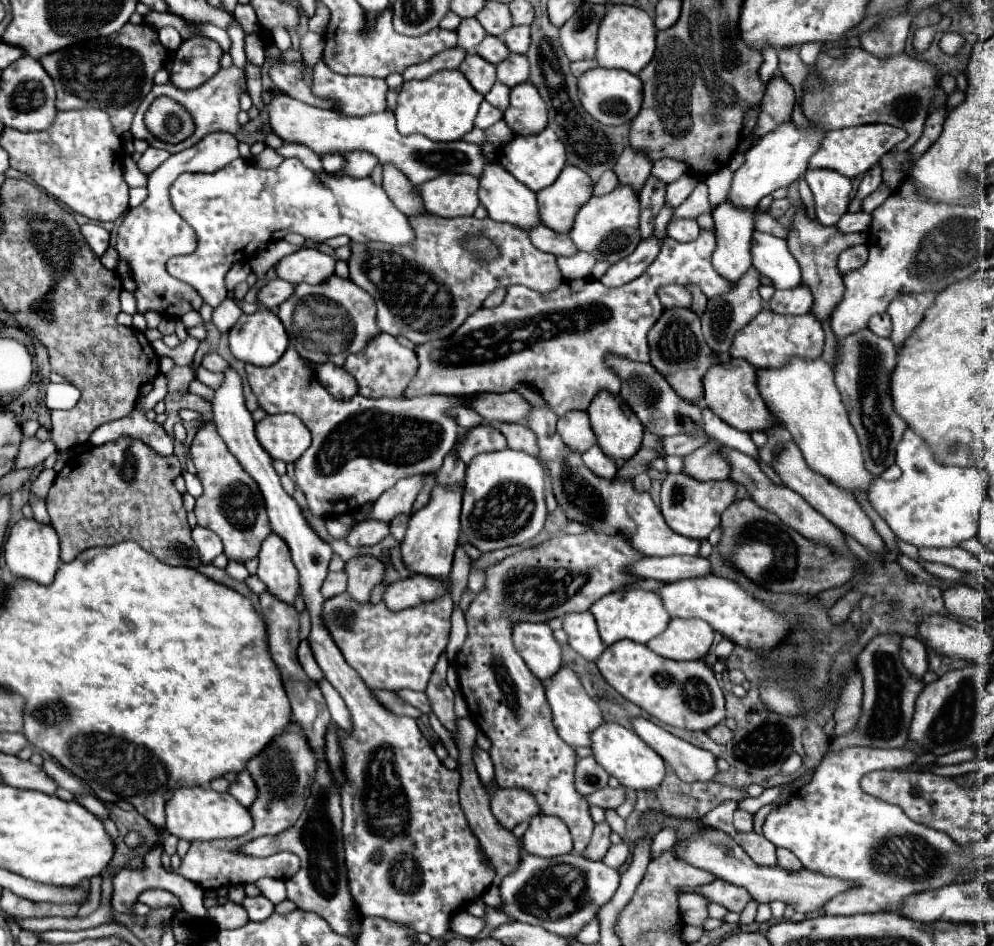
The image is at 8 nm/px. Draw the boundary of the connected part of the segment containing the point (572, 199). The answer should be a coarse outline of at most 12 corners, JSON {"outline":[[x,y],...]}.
{"outline":[[575,165],[563,167],[537,193],[543,225],[569,233],[593,181]]}

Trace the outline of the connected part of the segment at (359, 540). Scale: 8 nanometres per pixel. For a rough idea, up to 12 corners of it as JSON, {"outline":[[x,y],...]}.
{"outline":[[357,523],[347,535],[353,547],[375,545],[389,535],[387,523]]}

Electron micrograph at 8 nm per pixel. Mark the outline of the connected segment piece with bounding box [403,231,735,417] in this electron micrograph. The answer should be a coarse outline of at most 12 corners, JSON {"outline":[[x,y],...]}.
{"outline":[[715,233],[667,237],[621,287],[507,287],[447,339],[415,345],[403,397],[533,383],[557,417],[649,361],[659,287],[735,287]]}

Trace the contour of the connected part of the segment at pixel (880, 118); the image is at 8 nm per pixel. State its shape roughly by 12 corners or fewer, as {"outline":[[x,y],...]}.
{"outline":[[863,47],[815,67],[801,109],[825,131],[873,119],[921,137],[937,65]]}

